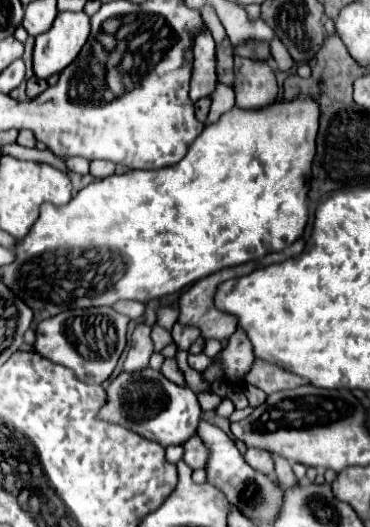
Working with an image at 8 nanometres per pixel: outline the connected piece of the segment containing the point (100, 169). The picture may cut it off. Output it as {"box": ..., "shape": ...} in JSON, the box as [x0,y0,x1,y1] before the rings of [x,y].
{"box":[90,161,116,177],"shape":[[[92,161],[90,173],[94,177],[110,177],[110,175],[116,173],[116,165],[112,161]]]}

